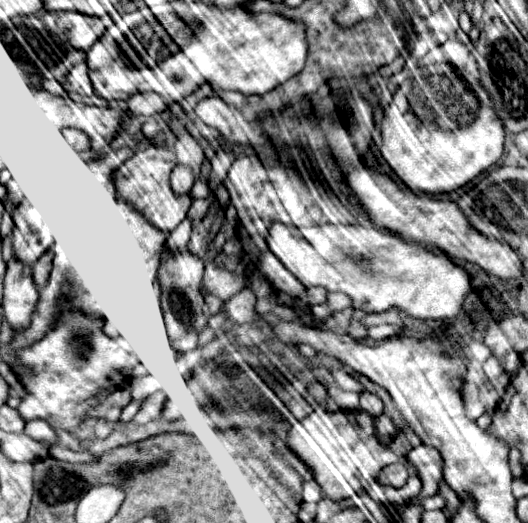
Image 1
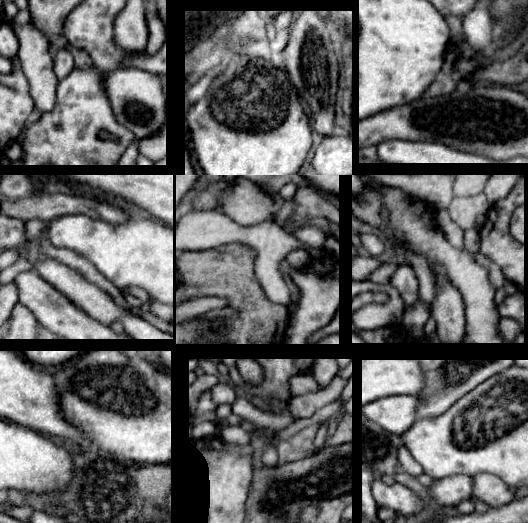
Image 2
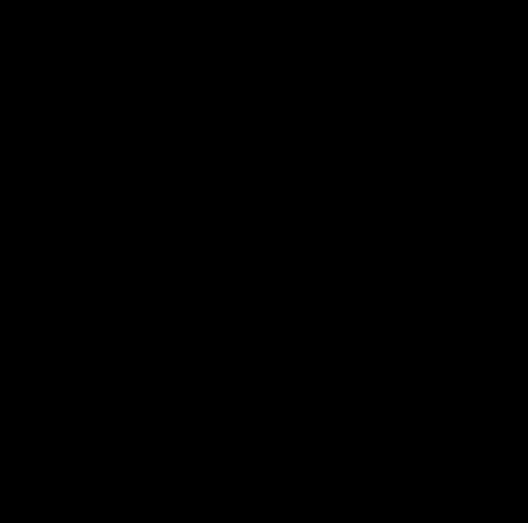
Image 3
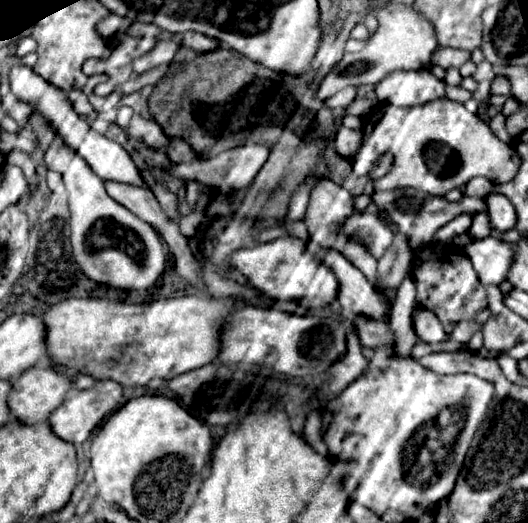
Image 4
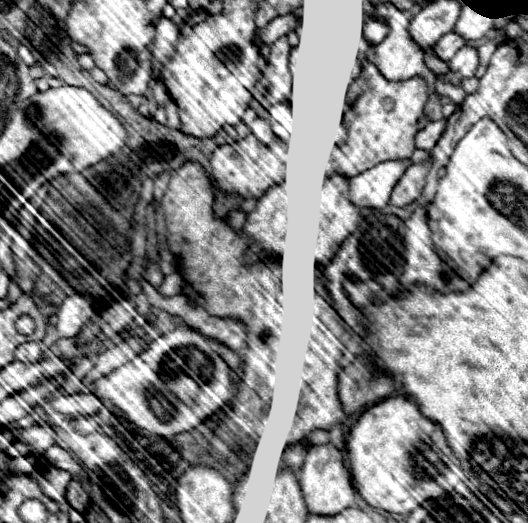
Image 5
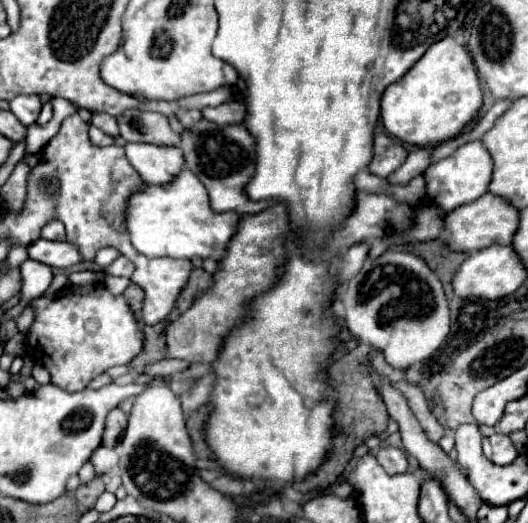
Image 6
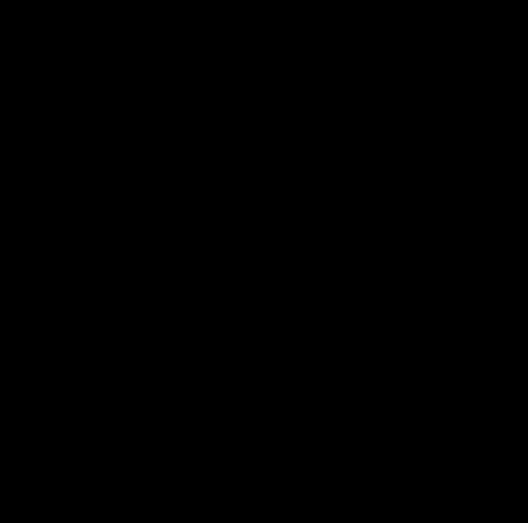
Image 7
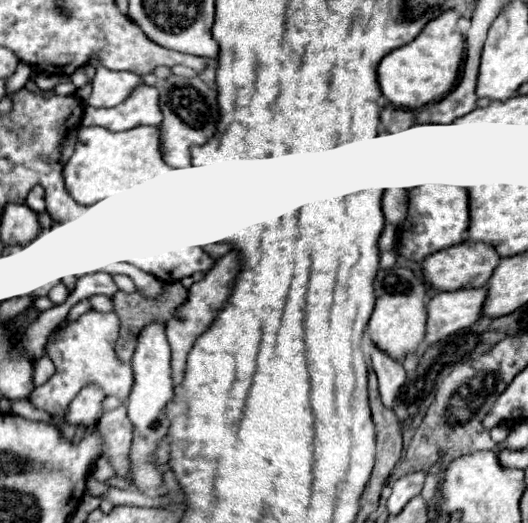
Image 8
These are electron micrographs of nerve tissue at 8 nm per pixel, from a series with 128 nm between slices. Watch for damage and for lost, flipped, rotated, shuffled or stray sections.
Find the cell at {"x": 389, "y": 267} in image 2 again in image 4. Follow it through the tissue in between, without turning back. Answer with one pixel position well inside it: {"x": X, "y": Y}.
{"x": 133, "y": 83}

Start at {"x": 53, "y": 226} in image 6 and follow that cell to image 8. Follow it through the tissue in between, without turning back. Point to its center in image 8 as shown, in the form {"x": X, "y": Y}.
{"x": 36, "y": 199}

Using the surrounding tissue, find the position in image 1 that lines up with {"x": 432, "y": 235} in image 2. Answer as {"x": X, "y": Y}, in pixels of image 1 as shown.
{"x": 450, "y": 411}

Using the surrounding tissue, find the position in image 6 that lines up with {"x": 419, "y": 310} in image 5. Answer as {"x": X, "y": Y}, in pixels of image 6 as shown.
{"x": 287, "y": 119}

